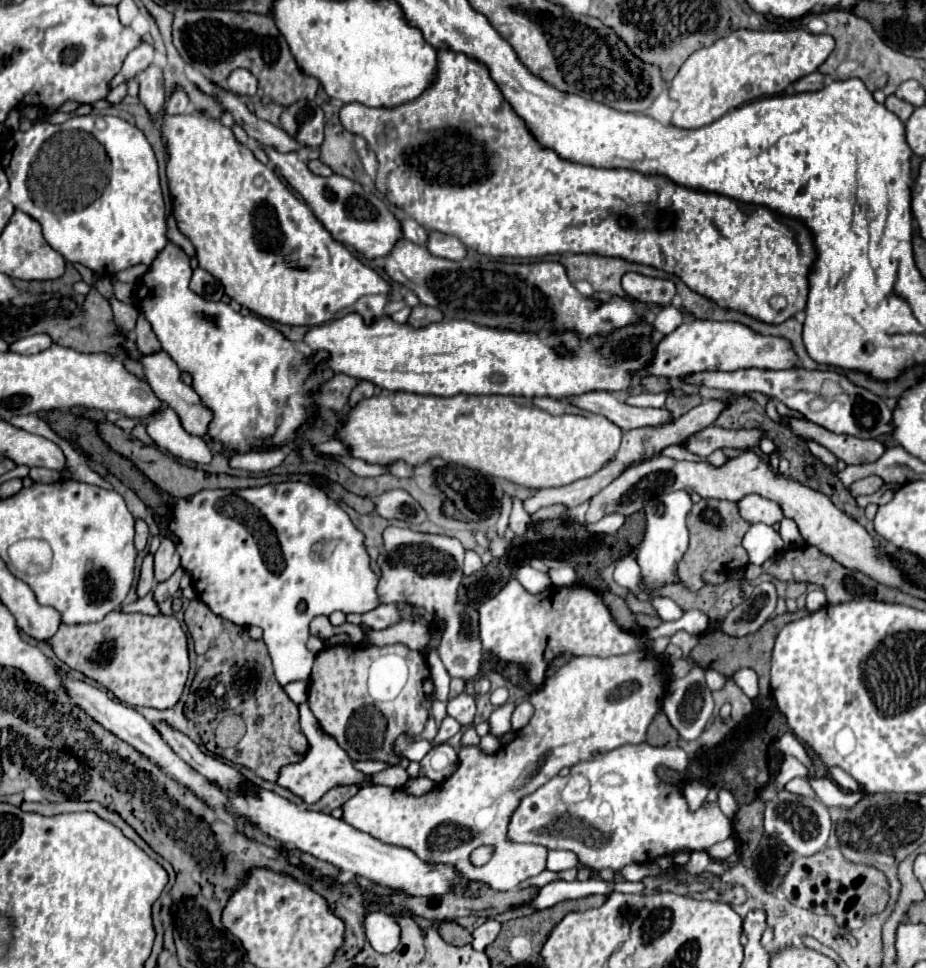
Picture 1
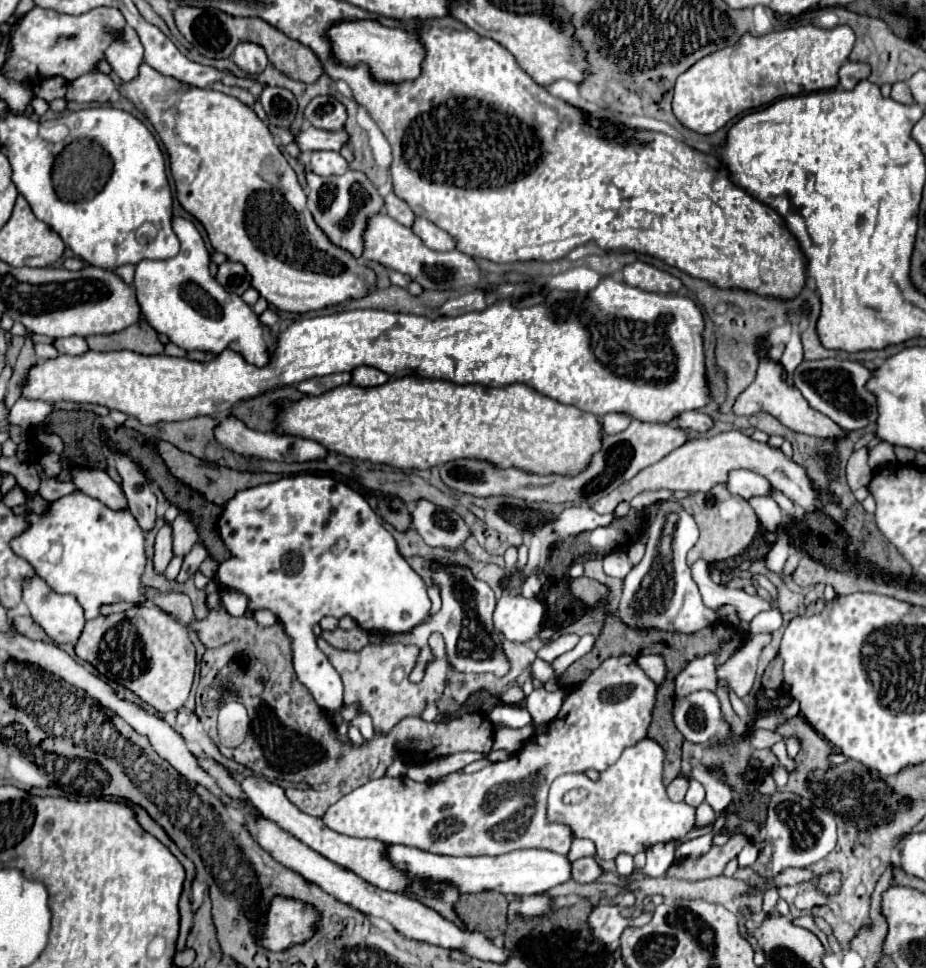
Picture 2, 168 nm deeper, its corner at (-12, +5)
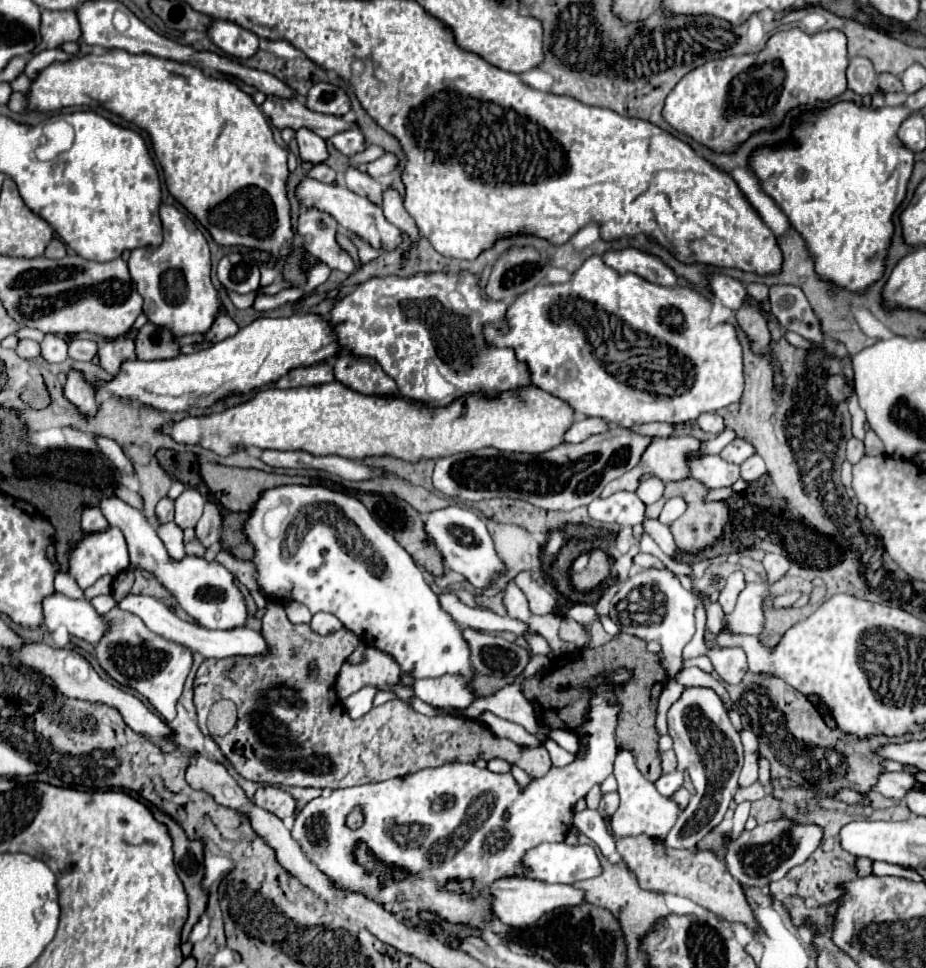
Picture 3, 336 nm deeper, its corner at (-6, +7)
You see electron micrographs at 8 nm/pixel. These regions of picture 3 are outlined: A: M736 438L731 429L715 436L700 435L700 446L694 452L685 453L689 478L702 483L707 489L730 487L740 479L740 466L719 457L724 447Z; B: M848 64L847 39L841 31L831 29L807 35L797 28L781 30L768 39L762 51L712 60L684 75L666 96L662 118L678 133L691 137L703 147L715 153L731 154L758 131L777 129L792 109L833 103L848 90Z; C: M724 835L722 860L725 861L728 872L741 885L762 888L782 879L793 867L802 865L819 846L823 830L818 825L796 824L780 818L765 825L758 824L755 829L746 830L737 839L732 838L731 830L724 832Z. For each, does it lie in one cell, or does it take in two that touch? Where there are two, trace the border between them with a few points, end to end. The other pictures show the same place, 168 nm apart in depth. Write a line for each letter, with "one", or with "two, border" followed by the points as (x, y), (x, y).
A: two, border (718, 455), (699, 455), (688, 459)
B: one
C: one

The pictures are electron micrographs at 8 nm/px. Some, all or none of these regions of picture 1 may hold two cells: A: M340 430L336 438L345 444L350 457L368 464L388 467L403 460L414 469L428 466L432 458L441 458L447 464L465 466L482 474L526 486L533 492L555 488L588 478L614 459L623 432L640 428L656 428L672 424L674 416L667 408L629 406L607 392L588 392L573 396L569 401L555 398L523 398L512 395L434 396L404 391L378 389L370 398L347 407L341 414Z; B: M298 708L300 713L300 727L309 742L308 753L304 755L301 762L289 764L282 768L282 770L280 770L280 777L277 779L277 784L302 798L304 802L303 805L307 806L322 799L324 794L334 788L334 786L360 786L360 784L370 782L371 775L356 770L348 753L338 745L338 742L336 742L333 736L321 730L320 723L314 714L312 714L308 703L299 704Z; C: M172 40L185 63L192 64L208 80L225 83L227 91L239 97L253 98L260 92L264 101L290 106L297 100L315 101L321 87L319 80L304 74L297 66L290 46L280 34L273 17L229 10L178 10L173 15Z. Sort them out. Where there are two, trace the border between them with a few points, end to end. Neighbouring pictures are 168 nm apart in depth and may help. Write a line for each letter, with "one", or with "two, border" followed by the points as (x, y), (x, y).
A: two, border (568, 402), (579, 408), (603, 415), (623, 431)
B: one
C: two, border (225, 82), (225, 78), (235, 68), (244, 67), (256, 79), (258, 91)

